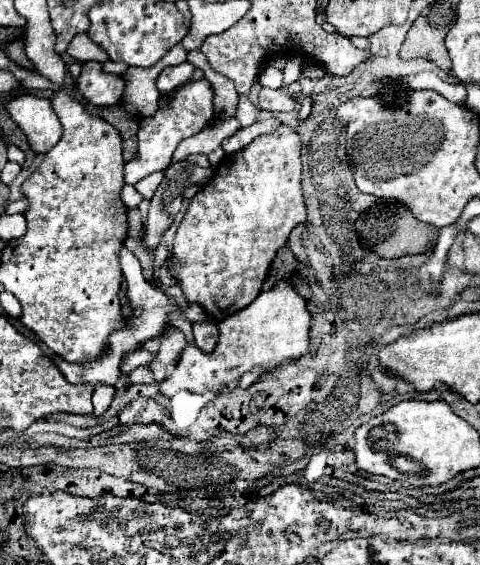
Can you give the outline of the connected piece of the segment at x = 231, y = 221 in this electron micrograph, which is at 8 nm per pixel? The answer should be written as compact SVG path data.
M280 125L274 133L256 137L238 153L226 155L208 185L204 185L194 199L174 237L168 271L182 287L186 303L198 303L214 319L222 321L228 315L244 309L258 297L270 273L270 265L282 245L286 245L290 231L306 221L306 203L300 185L300 135L290 125Z

